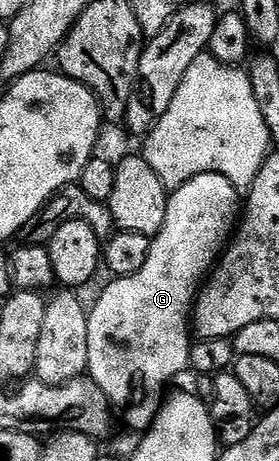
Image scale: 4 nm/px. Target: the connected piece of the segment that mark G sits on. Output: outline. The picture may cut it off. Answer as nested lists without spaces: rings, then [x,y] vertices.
[[[212,171],[197,175],[194,179],[180,184],[169,196],[163,229],[158,235],[152,236],[143,269],[139,269],[139,273],[134,275],[123,275],[109,281],[113,283],[106,285],[105,292],[98,297],[97,304],[88,312],[88,378],[94,379],[99,389],[103,389],[110,404],[118,412],[129,411],[131,422],[148,424],[160,410],[160,404],[166,394],[165,386],[176,375],[183,374],[185,367],[187,371],[190,366],[193,304],[197,302],[198,294],[207,276],[230,242],[239,222],[239,212],[242,207],[242,192],[226,175]]]

